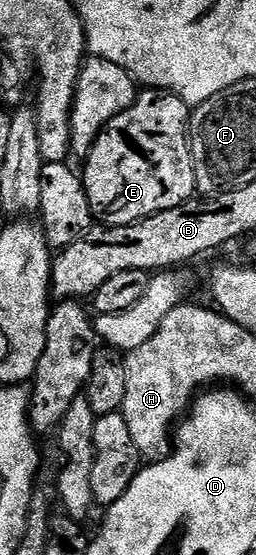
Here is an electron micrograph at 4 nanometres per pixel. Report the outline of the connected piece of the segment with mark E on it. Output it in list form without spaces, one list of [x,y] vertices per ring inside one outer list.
[[[146,89],[138,96],[138,100],[124,113],[120,113],[98,134],[98,140],[92,145],[89,155],[85,156],[86,171],[81,172],[82,183],[86,187],[88,193],[88,201],[90,208],[94,214],[95,220],[99,224],[107,227],[119,227],[120,225],[128,225],[129,223],[139,223],[142,219],[146,219],[149,215],[155,215],[161,211],[170,211],[176,205],[180,205],[184,201],[188,201],[195,194],[194,186],[194,162],[192,161],[192,153],[190,152],[190,117],[192,111],[187,107],[184,100],[173,91],[159,91],[157,89]]]

